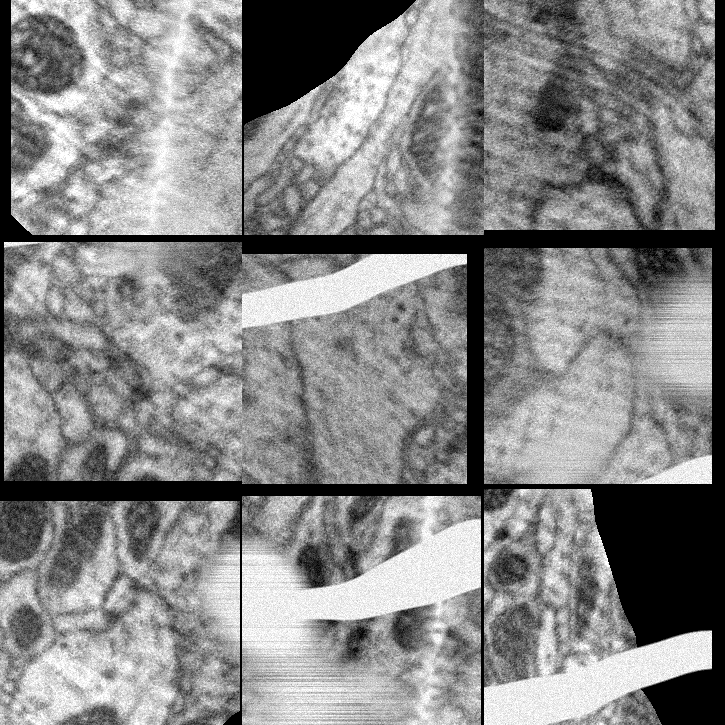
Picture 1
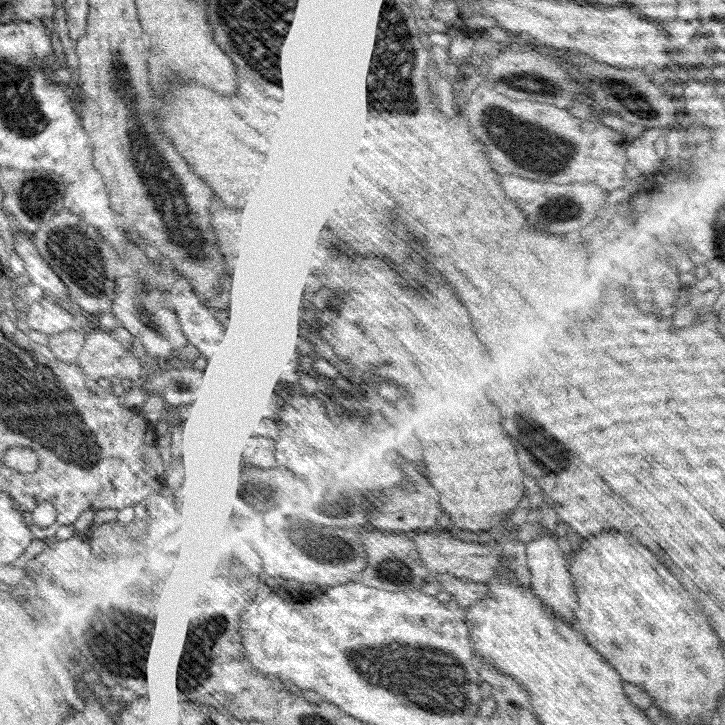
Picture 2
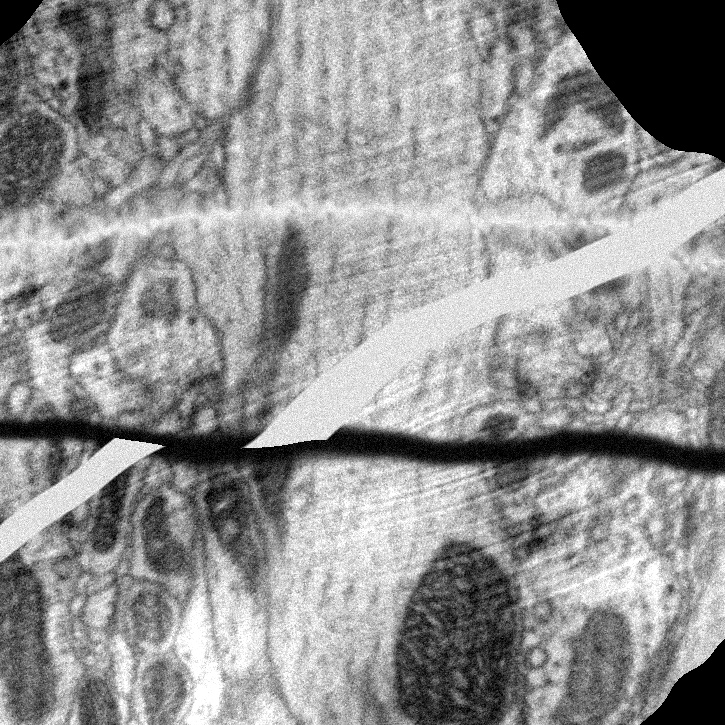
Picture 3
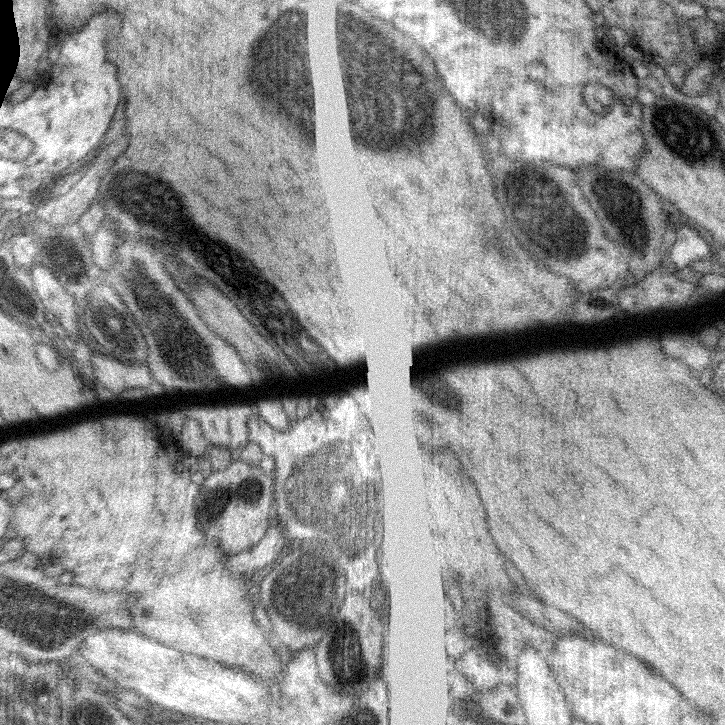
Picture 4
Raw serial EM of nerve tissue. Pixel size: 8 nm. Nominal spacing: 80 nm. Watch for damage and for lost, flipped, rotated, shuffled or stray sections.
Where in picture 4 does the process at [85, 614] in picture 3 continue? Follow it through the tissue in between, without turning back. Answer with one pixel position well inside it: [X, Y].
[108, 372]

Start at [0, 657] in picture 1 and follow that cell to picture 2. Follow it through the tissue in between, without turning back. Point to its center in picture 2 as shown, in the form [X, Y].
[464, 592]

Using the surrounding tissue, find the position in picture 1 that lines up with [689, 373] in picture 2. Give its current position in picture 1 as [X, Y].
[192, 138]

